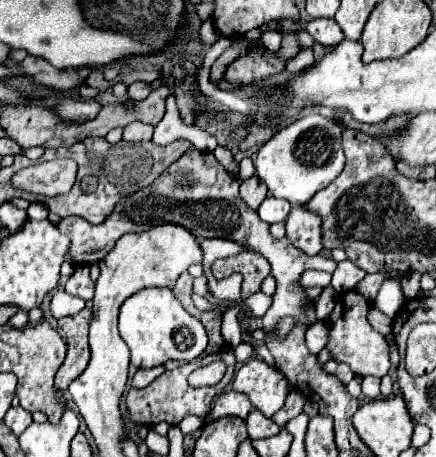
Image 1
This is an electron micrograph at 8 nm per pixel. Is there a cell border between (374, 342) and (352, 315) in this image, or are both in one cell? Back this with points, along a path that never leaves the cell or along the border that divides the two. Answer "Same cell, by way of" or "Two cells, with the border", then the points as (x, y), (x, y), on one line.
Same cell, by way of (358, 331)

